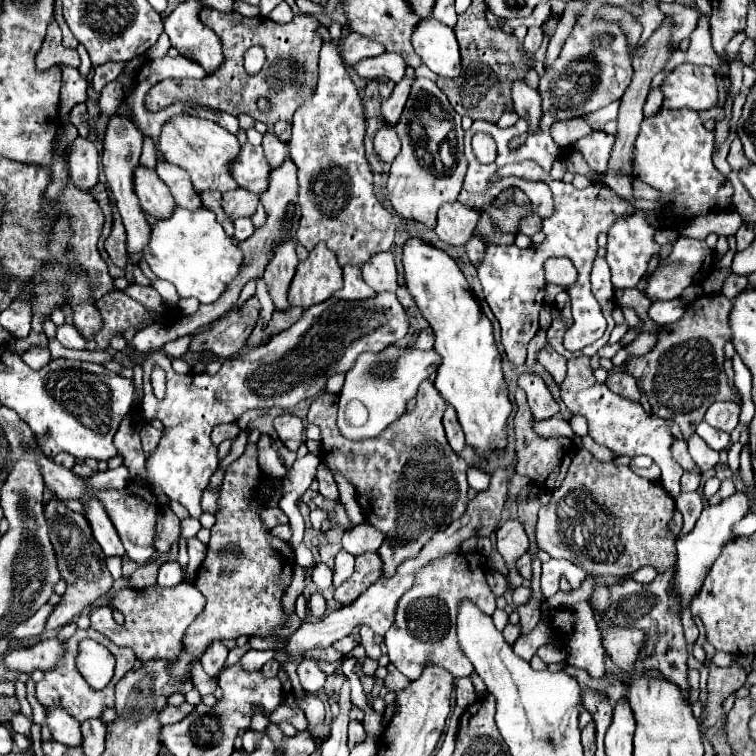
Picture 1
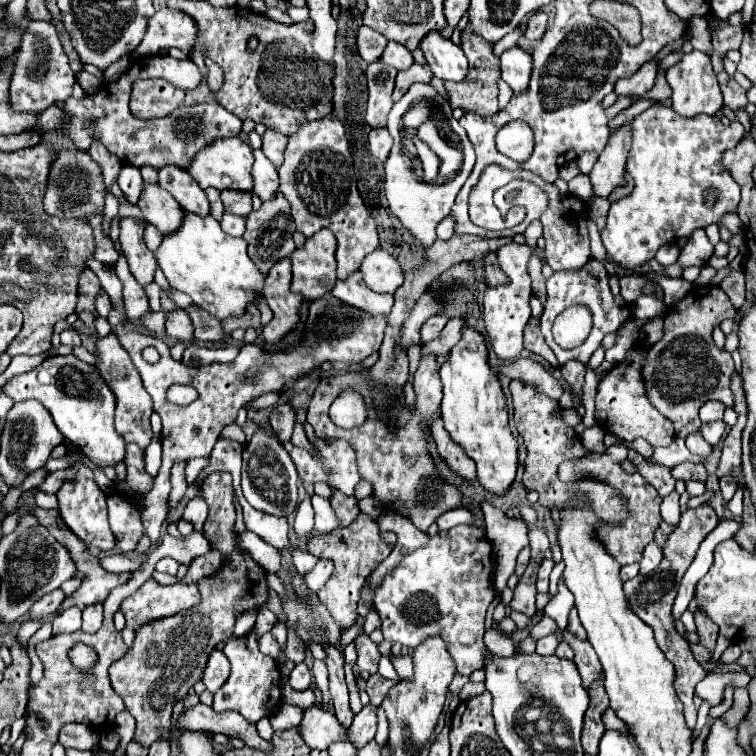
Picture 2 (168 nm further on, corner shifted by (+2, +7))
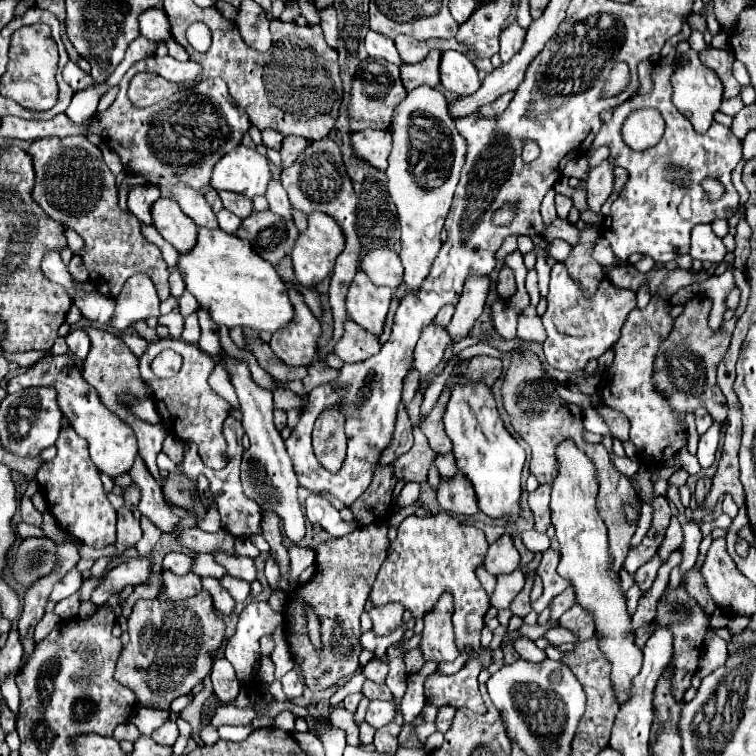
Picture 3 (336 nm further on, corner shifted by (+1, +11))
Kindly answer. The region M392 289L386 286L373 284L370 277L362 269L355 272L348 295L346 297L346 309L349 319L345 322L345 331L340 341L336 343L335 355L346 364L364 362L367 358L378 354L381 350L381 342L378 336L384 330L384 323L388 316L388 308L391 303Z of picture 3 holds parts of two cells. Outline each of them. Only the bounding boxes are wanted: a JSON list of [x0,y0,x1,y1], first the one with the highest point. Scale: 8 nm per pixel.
[[345,269,392,336],[335,319,381,364]]

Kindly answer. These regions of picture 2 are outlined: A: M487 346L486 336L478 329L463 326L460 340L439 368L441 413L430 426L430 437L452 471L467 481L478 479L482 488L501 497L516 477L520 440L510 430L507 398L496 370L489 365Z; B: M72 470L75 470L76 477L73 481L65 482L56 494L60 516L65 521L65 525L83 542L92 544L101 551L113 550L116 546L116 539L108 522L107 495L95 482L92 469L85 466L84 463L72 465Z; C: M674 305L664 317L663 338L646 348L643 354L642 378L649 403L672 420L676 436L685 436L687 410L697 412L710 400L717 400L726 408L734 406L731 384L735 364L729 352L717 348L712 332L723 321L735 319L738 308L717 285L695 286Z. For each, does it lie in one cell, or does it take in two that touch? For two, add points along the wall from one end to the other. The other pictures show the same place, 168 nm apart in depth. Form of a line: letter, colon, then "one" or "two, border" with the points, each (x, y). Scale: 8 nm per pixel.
A: two, border (440, 415), (448, 434), (462, 447), (475, 464), (476, 478)
B: one
C: one

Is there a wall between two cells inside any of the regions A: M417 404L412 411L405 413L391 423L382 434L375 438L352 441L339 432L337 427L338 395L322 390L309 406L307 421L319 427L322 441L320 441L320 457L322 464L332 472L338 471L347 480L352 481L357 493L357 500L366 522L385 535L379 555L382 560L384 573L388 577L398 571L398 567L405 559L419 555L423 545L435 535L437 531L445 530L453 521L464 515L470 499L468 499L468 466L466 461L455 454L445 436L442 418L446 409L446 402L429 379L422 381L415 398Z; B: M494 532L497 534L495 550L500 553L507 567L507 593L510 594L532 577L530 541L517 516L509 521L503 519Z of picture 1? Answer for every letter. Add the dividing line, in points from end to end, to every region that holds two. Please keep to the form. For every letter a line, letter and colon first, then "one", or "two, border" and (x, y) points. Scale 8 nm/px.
A: one
B: two, border (529, 552), (526, 551), (515, 563), (516, 569), (525, 581)

